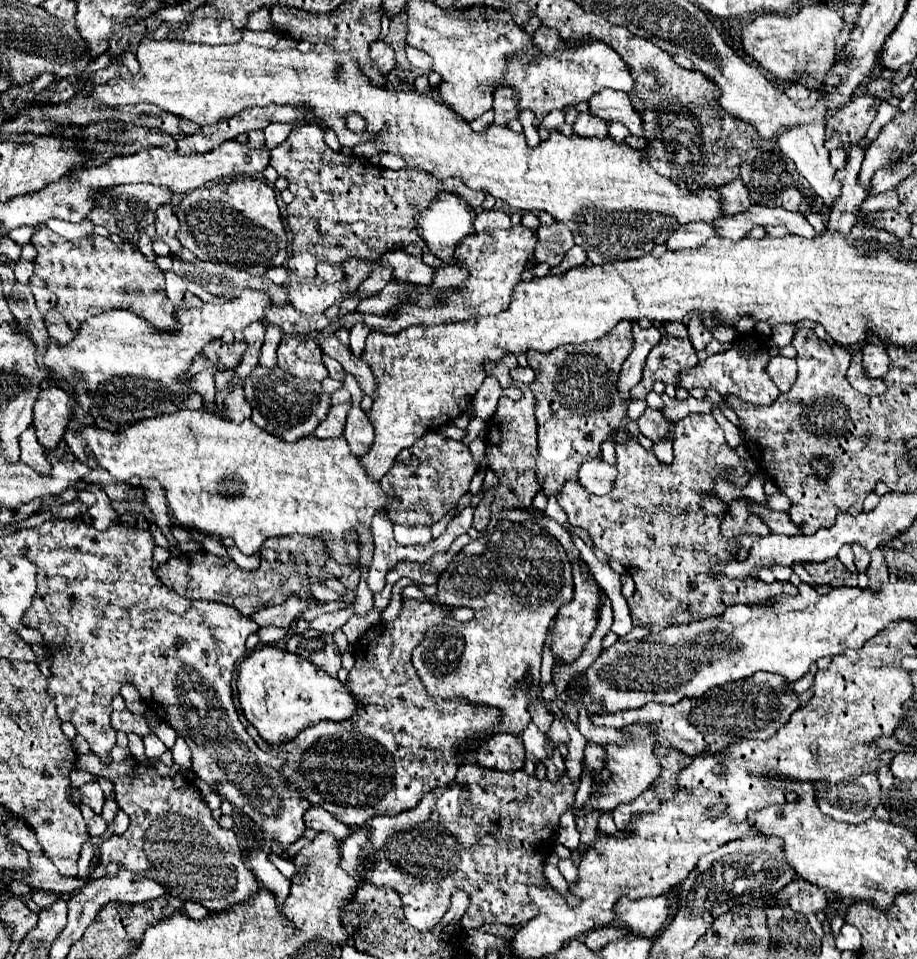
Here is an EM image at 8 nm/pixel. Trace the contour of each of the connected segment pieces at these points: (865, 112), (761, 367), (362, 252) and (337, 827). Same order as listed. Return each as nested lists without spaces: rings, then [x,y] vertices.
[[[864,93],[839,108],[825,124],[825,148],[835,150],[863,138],[877,115],[882,100]]]
[[[741,336],[733,342],[733,346],[725,352],[711,354],[707,360],[699,362],[693,370],[681,376],[679,386],[691,390],[695,386],[701,388],[713,388],[721,396],[725,394],[735,394],[745,402],[751,404],[773,404],[775,398],[779,396],[779,388],[771,382],[771,378],[765,374],[769,354],[767,354],[767,342],[763,342],[759,336]]]
[[[303,124],[293,128],[291,134],[283,144],[273,148],[271,166],[289,180],[289,190],[293,192],[293,202],[287,206],[287,222],[293,230],[293,256],[287,260],[287,266],[293,274],[301,278],[313,278],[315,266],[319,262],[343,262],[351,256],[357,258],[379,258],[387,250],[397,250],[401,244],[421,242],[417,214],[425,210],[425,206],[435,198],[441,190],[451,190],[461,194],[461,198],[469,200],[473,208],[481,206],[485,200],[483,190],[473,190],[461,178],[447,178],[441,180],[421,168],[401,168],[401,170],[387,170],[383,166],[373,166],[367,158],[355,154],[341,154],[333,152],[325,140],[323,130],[315,124]]]
[[[313,806],[307,814],[305,814],[305,826],[307,828],[313,828],[317,832],[329,832],[333,834],[337,840],[343,840],[351,834],[351,828],[343,822],[339,822],[331,812],[319,808],[319,806]]]

